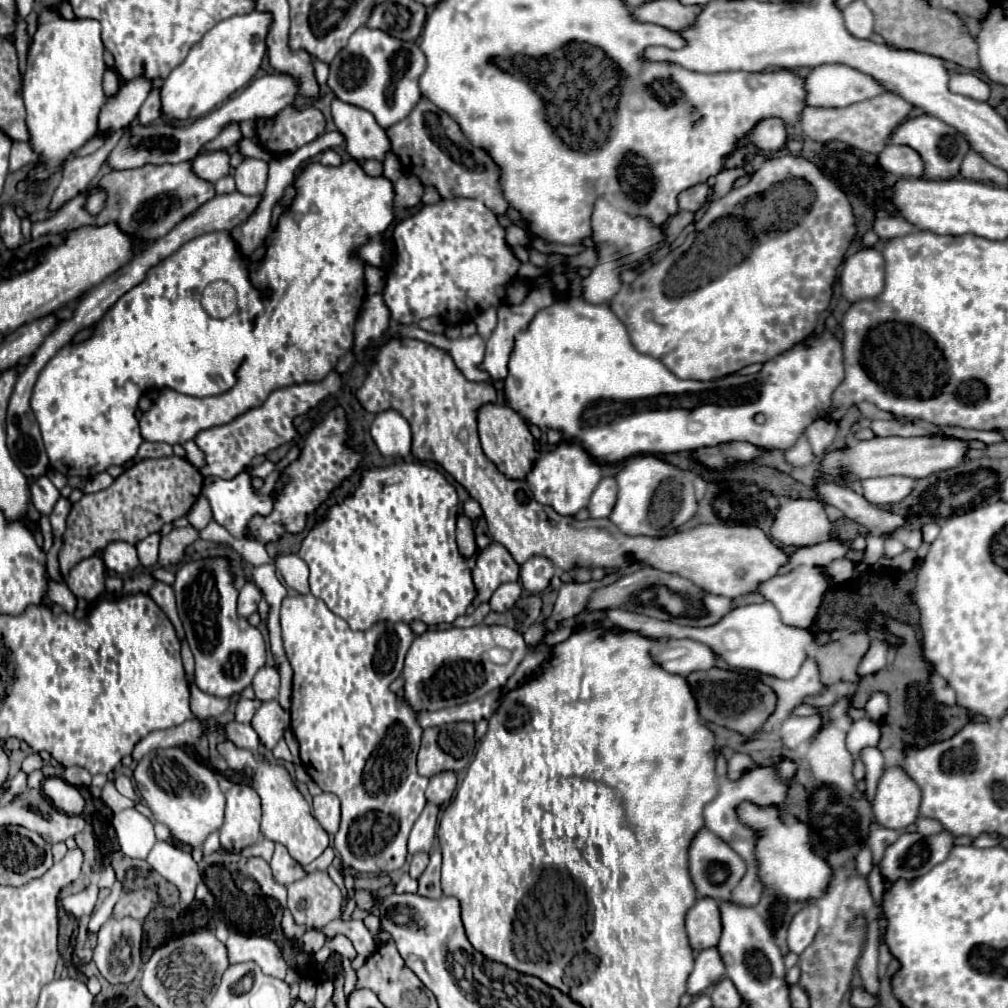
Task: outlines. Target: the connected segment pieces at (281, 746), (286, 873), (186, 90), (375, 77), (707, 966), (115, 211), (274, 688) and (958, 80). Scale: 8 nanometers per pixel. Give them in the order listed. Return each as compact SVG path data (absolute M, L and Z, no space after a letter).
M281 739L275 747L273 747L273 755L277 757L277 759L285 759L285 761L291 761L291 763L297 763L297 759L289 753L289 747L287 747L287 743L285 743L285 739Z
M275 845L275 853L271 859L271 869L273 869L273 877L277 883L281 885L289 885L301 877L305 877L305 869L293 861L293 857L289 855L289 851L283 845Z
M253 11L245 15L229 17L217 23L205 37L193 45L187 59L171 71L161 87L163 117L167 119L197 119L207 115L211 109L227 101L235 91L243 89L259 71L261 61L267 53L265 37L273 15L269 11Z
M359 27L351 37L349 43L337 53L337 57L333 59L333 63L329 65L329 87L331 91L345 103L357 105L361 109L367 109L369 113L373 113L373 117L377 119L377 123L387 129L389 125L405 119L413 105L417 105L417 101L421 99L419 93L419 77L425 71L425 55L419 49L417 43L407 43L407 41L397 41L395 37L389 37L387 33L379 31L379 29L369 29L369 27Z
M715 947L703 949L703 951L695 957L695 969L693 969L693 973L689 975L687 993L689 993L689 995L703 993L703 991L709 989L711 985L715 985L723 975L725 975L725 965L723 965L717 949L715 949Z
M191 161L177 163L177 165L159 165L159 167L145 165L141 169L131 169L131 171L113 171L107 173L99 183L107 189L109 197L107 197L107 207L97 217L89 215L83 209L85 193L81 193L75 199L67 201L55 217L41 223L33 223L31 235L39 237L45 233L61 233L81 225L103 225L107 221L117 221L125 233L135 235L139 243L147 243L163 237L179 221L183 221L187 215L197 211L197 207L201 207L205 201L215 197L215 187L193 175Z
M261 667L253 679L255 697L261 701L271 701L279 697L279 673L275 667Z
M955 73L955 75L951 75L949 89L953 93L965 95L965 97L971 97L971 99L977 99L977 101L987 101L987 97L989 97L989 85L977 75Z

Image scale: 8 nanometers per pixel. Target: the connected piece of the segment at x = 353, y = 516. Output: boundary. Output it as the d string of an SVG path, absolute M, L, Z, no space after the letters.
M395 461L387 467L367 467L361 473L359 485L353 489L353 493L349 497L345 497L341 503L335 503L327 509L327 513L313 523L313 527L309 529L309 533L305 535L305 539L301 541L299 547L299 557L307 563L311 575L309 575L309 585L311 585L311 593L319 599L325 601L325 605L339 617L343 617L351 629L371 629L375 623L381 621L389 621L389 623L411 623L415 619L427 623L429 627L439 625L439 623L453 623L457 617L465 615L467 607L473 603L473 599L477 597L477 587L473 585L473 565L477 563L477 555L481 553L477 549L477 553L473 557L461 557L459 549L457 549L456 541L456 522L457 510L459 507L459 498L455 487L445 479L443 473L439 473L433 467L427 467L419 461Z

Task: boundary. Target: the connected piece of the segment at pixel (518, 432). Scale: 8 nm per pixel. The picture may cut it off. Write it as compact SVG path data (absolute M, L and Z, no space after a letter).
M485 403L477 411L477 425L479 425L479 437L481 437L483 451L497 465L497 469L505 473L509 479L525 479L533 461L537 459L537 451L535 451L535 439L529 433L521 415L505 405Z

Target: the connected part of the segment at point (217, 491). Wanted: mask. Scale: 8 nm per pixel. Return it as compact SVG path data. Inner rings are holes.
M243 471L243 473L239 473L237 477L231 477L231 479L209 477L203 483L201 495L207 497L209 503L211 503L211 507L213 507L213 519L217 523L221 523L237 539L247 537L251 533L249 521L255 515L267 517L273 511L273 503L275 503L275 493L257 493L253 489L253 485L251 485L251 473L249 471Z

